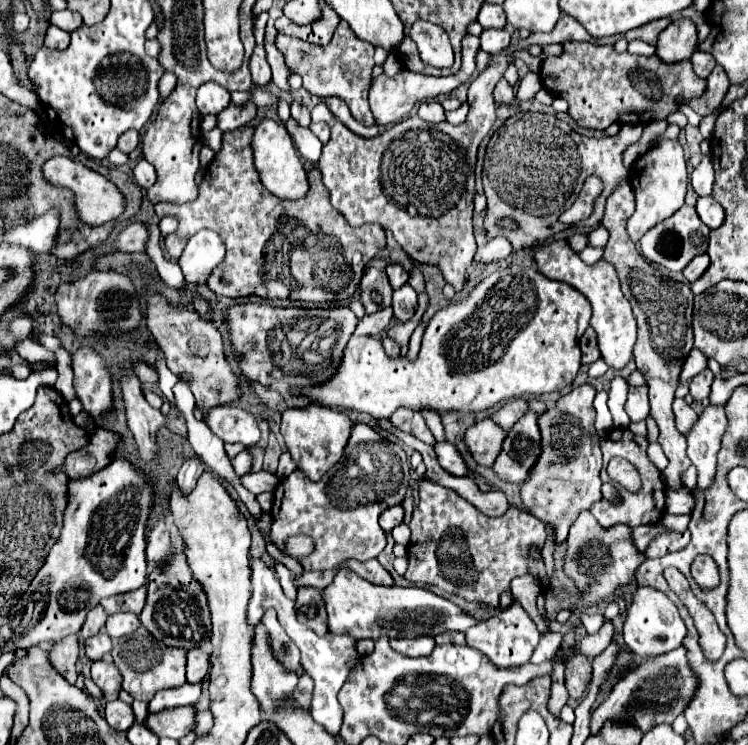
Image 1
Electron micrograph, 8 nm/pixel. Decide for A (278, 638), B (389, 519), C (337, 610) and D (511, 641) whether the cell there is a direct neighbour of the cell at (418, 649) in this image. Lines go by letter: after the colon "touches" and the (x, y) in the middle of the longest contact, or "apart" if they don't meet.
A: apart
B: apart
C: touches (412, 637)
D: apart

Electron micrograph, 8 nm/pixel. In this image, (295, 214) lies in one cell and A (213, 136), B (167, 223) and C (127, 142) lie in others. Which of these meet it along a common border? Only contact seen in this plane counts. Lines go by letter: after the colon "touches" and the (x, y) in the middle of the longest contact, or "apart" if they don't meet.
A: touches (220, 143)
B: touches (175, 230)
C: apart

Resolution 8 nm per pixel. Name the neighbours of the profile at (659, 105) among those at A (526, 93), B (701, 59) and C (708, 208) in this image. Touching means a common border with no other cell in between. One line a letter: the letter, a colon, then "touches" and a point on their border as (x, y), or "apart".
A: touches (541, 79)
B: touches (694, 71)
C: apart

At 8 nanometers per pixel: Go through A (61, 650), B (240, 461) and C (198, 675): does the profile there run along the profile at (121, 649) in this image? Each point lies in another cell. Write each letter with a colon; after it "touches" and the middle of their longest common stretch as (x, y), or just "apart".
A: apart
B: apart
C: touches (186, 666)

